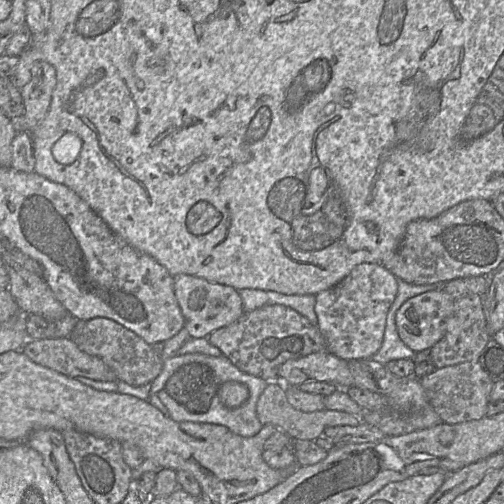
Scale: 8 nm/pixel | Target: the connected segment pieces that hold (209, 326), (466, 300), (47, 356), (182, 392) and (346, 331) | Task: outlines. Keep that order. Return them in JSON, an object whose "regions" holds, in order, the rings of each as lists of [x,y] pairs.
{"regions":[[[[187,274],[176,275],[173,279],[175,296],[184,316],[184,328],[191,338],[208,337],[213,331],[237,321],[245,313],[239,292],[231,286]]],[[[477,294],[461,297],[455,300],[454,313],[448,321],[445,335],[430,349],[430,360],[436,368],[478,361],[489,340],[483,297]]],[[[69,337],[28,341],[21,351],[34,363],[65,376],[97,381],[118,381],[115,373],[98,357],[80,350]]],[[[187,353],[183,355],[175,355],[168,358],[167,361],[179,359],[176,364],[172,364],[172,376],[167,380],[164,390],[179,404],[184,406],[191,412],[204,413],[210,407],[212,398],[219,391],[219,384],[212,369],[201,362],[189,361],[203,361],[203,357],[210,355],[200,353]]],[[[361,263],[338,284],[315,296],[317,327],[326,341],[326,351],[343,360],[368,360],[380,349],[386,326],[388,311],[397,295],[396,277],[383,265]]]]}

